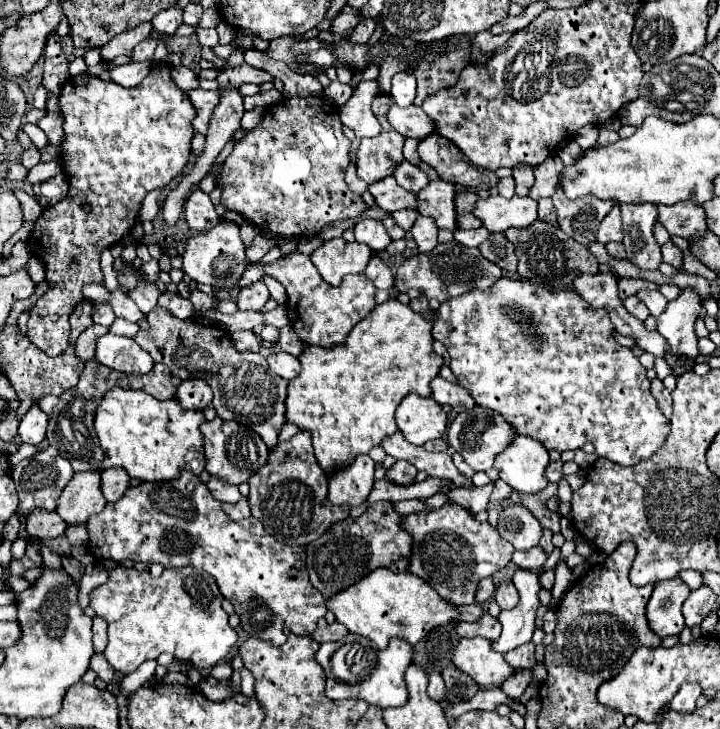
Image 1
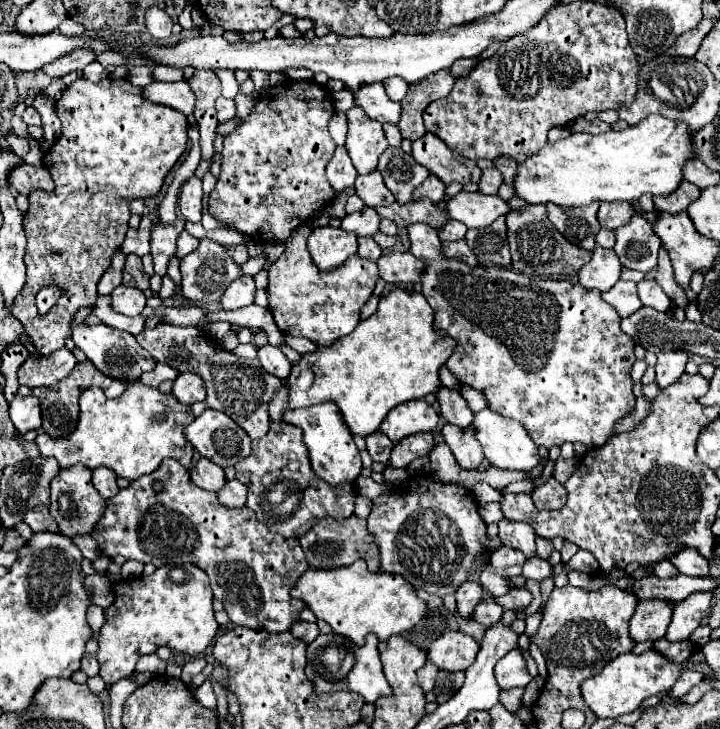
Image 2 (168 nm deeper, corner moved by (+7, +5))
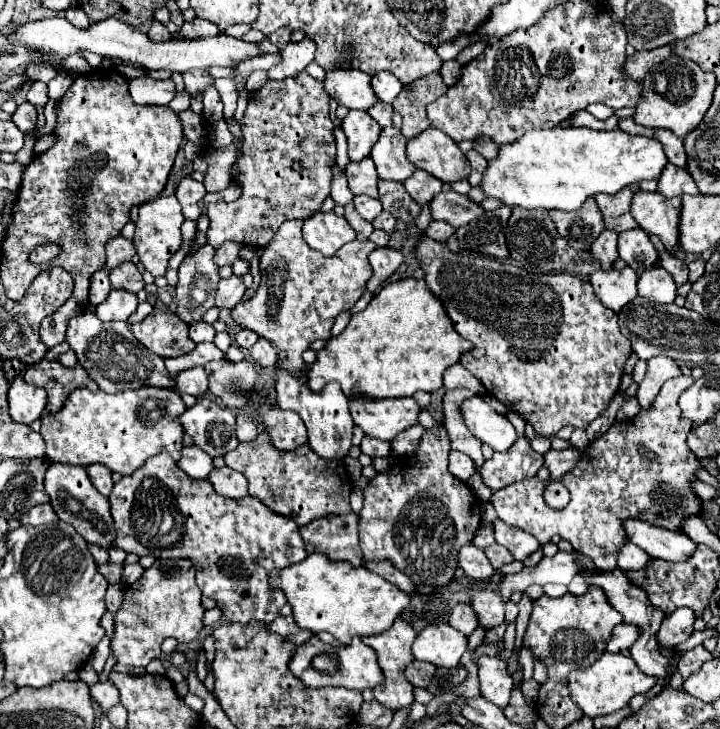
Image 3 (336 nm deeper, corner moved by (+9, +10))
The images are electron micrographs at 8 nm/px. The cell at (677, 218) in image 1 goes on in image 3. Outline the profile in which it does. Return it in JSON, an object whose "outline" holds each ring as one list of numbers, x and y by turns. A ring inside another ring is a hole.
{"outline":[[666,163,662,169,662,175,658,179,658,191,664,197,678,197,678,195,696,195,698,189,694,185,694,179,686,173,686,169,680,169,672,163]]}

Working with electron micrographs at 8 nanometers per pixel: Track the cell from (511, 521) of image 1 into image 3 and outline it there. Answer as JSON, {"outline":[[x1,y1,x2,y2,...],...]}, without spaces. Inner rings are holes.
{"outline":[[502,521,494,523,494,531,496,531,496,543,504,545,514,555,516,561,524,561,528,555,532,555,540,547,540,543,534,537,530,537,522,529,514,529]]}

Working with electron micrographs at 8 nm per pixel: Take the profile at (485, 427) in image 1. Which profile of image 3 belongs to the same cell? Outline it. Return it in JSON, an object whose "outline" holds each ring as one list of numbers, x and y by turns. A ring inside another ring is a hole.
{"outline":[[450,451,448,471,450,471,456,479,460,479,462,483,468,483,468,479,476,473,474,463,470,461,470,457,466,457,464,453,458,453,458,451]]}

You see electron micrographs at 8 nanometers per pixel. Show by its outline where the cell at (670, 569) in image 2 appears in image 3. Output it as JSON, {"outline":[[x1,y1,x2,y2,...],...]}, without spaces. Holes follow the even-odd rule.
{"outline":[[624,543,618,551,618,567,622,571,626,569,642,569,642,565,646,565,646,561,650,561,650,555,646,555,642,549,638,549,634,543]]}

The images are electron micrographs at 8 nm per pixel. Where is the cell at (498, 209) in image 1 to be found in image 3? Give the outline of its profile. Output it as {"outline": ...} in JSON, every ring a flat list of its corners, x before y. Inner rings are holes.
{"outline":[[442,191,434,195,434,199,430,201,430,211,434,221,444,221,454,229,468,225,474,217,482,215,478,203,470,201,466,195,460,195,456,191]]}

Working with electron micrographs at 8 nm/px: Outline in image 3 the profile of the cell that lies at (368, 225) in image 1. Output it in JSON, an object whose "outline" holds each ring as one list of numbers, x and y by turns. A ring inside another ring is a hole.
{"outline":[[358,195,358,197,354,197,354,207,356,207,356,211,358,211,366,221,372,221,372,219,382,211,380,201,374,199,374,197,368,197,368,195]]}

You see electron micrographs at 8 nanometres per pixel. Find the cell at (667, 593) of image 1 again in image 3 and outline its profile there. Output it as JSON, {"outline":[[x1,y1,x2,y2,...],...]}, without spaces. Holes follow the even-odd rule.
{"outline":[[620,623,614,629,610,641,606,643,606,651,608,653,622,653,624,649,630,649,630,645,634,643,634,637,638,637,638,633,634,633,634,629,630,629,630,625]]}

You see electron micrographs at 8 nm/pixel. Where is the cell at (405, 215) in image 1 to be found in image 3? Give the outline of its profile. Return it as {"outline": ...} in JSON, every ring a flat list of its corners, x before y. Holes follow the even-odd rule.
{"outline":[[388,125,382,129,380,139,374,143,370,153,380,179,404,181,416,171,416,167,406,157,406,143,408,139,400,133,398,127]]}

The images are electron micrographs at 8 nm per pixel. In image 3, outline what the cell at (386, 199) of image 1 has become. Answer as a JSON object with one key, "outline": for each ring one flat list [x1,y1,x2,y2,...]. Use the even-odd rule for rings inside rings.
{"outline":[[366,157,358,163,350,161,346,165,346,179,348,179,348,187,352,189,354,195,370,195,370,197,378,197,378,173,374,169,374,161,372,157]]}

